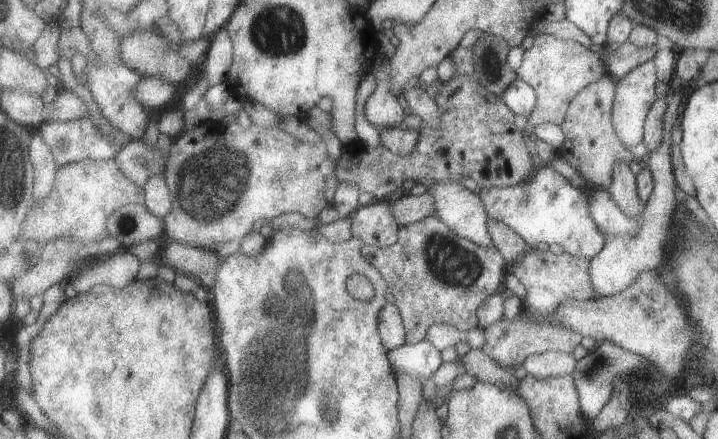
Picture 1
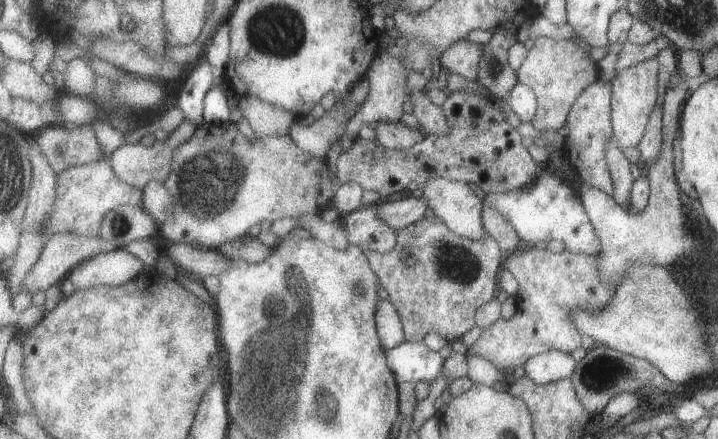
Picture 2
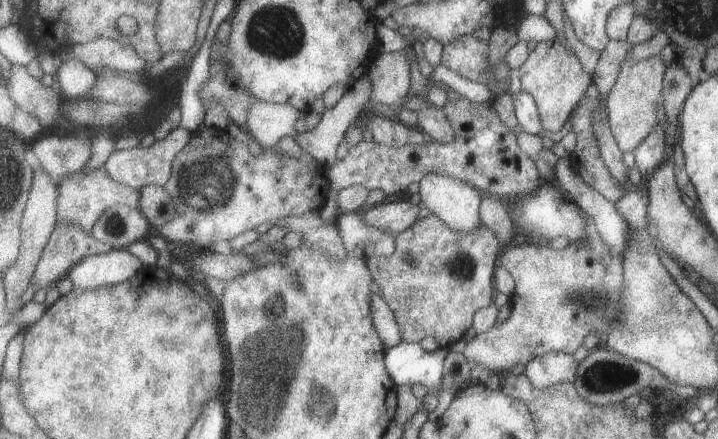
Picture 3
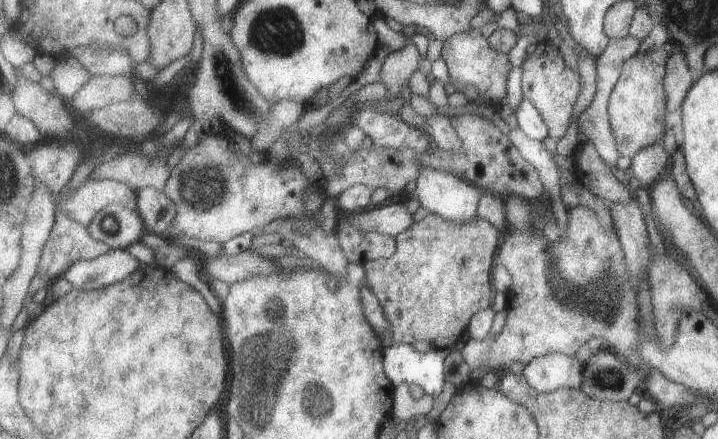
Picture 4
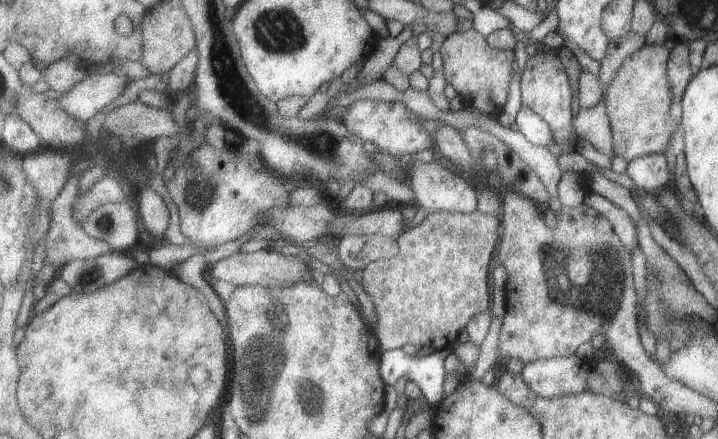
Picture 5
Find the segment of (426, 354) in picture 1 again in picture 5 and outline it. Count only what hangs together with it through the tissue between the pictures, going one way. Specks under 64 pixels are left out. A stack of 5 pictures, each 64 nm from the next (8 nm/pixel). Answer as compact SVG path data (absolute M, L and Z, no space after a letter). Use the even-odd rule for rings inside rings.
M405 348L387 350L383 352L381 378L387 382L387 386L393 388L399 378L417 382L421 386L427 404L431 408L441 406L441 402L445 400L445 382L447 382L445 362L453 352L455 352L453 348L445 348L445 350L435 350L425 358L419 358L419 356L407 356Z

